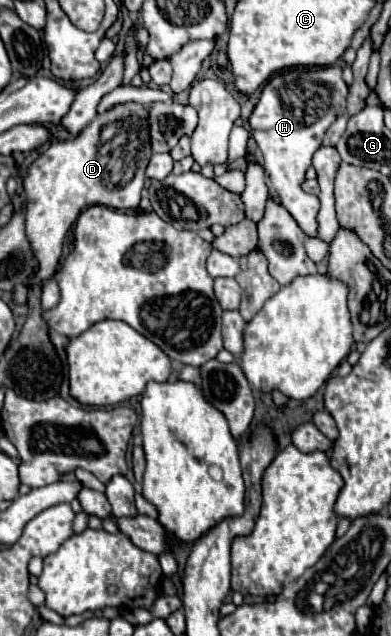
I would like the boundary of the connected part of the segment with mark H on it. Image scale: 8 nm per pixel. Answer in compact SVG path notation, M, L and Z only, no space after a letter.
M337 65L313 69L287 69L269 79L249 117L251 135L261 151L261 165L269 175L269 187L281 195L283 207L293 215L297 225L311 237L317 237L319 199L301 189L305 171L313 153L321 147L321 139L337 115L345 115L347 85Z

